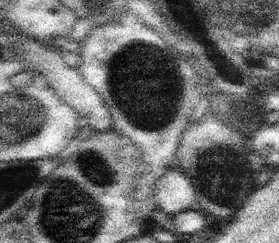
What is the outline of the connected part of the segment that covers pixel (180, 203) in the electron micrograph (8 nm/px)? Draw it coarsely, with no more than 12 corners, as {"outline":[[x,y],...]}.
{"outline":[[178,159],[155,185],[156,205],[170,218],[197,197]]}

